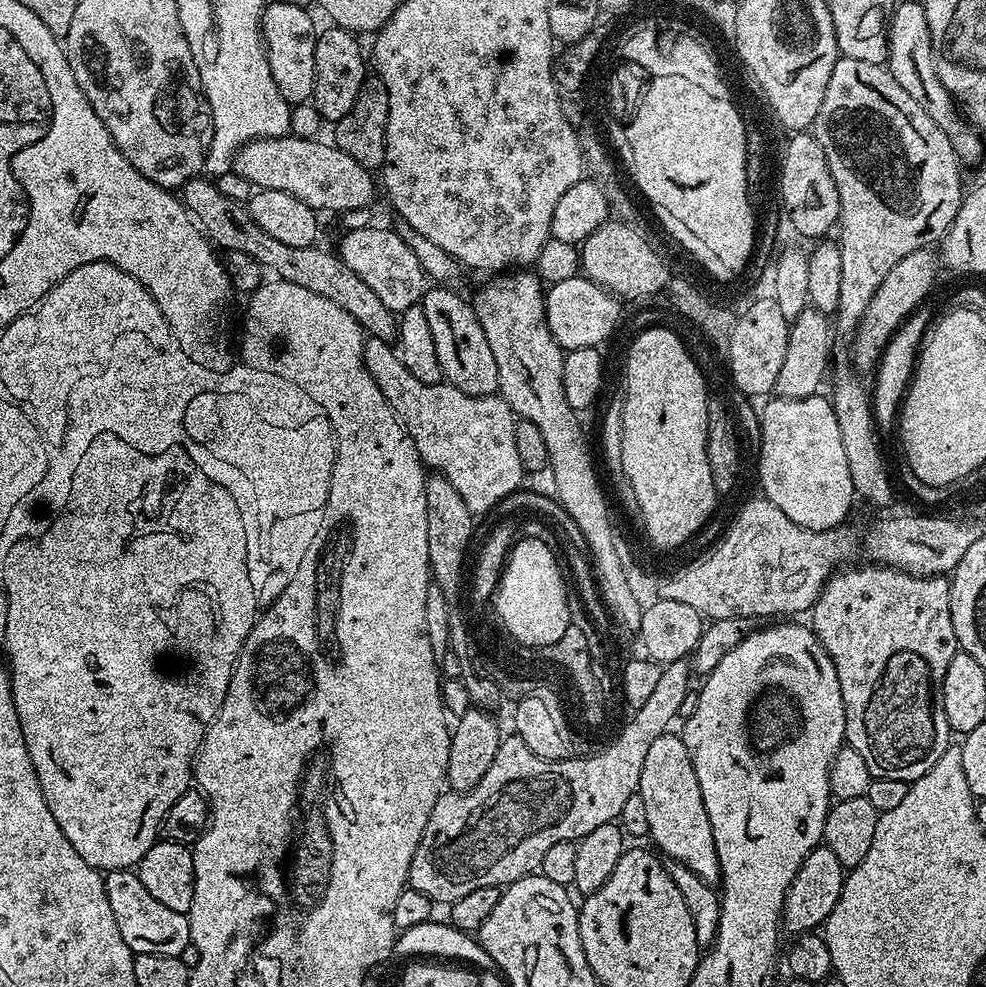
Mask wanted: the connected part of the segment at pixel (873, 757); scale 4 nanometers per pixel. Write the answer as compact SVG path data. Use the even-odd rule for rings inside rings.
M864 562L861 568L844 566L832 573L820 591L820 597L812 603L810 609L810 627L818 642L826 650L828 657L834 662L834 670L838 672L838 686L842 690L842 706L844 707L844 739L847 747L858 750L866 762L866 770L872 778L898 778L909 782L922 778L938 758L950 747L950 729L946 722L946 710L942 706L942 678L946 678L946 666L950 666L950 658L958 651L954 622L950 614L950 580L943 576L911 576L898 568L890 568L887 564Z

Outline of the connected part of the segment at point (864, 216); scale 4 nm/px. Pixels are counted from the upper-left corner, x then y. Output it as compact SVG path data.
M841 56L834 66L834 74L830 74L830 82L826 82L826 94L822 97L822 106L818 106L816 123L814 125L814 135L818 146L826 154L826 162L830 166L830 174L834 178L834 186L838 186L838 198L840 199L840 219L838 221L838 243L840 246L840 257L842 258L842 294L838 297L838 306L834 313L834 332L837 337L851 337L856 331L858 322L862 314L866 314L866 306L870 306L870 298L874 298L874 290L882 286L882 278L906 258L906 254L914 254L914 250L922 250L935 245L944 239L944 233L954 222L954 218L960 209L960 203L964 201L966 187L960 181L960 171L962 165L958 157L954 154L954 146L950 146L950 137L941 130L938 122L926 114L926 110L902 86L898 86L898 81L894 74L888 71L884 64L874 62L858 62L858 58L846 58Z

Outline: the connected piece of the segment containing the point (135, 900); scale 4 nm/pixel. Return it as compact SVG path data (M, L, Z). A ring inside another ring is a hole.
M132 870L110 872L104 876L106 899L110 902L110 911L114 913L114 922L118 922L118 934L130 946L133 954L166 954L167 956L183 957L192 943L190 926L185 913L170 910L153 898L150 890L142 886L139 875Z

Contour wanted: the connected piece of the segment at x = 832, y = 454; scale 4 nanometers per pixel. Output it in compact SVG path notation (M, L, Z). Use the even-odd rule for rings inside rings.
M817 394L810 398L769 399L760 412L760 484L764 487L763 499L768 500L790 522L815 532L828 532L845 523L852 508L854 493L850 466L846 466L846 449L842 447L842 433L838 430L838 418L827 395Z

